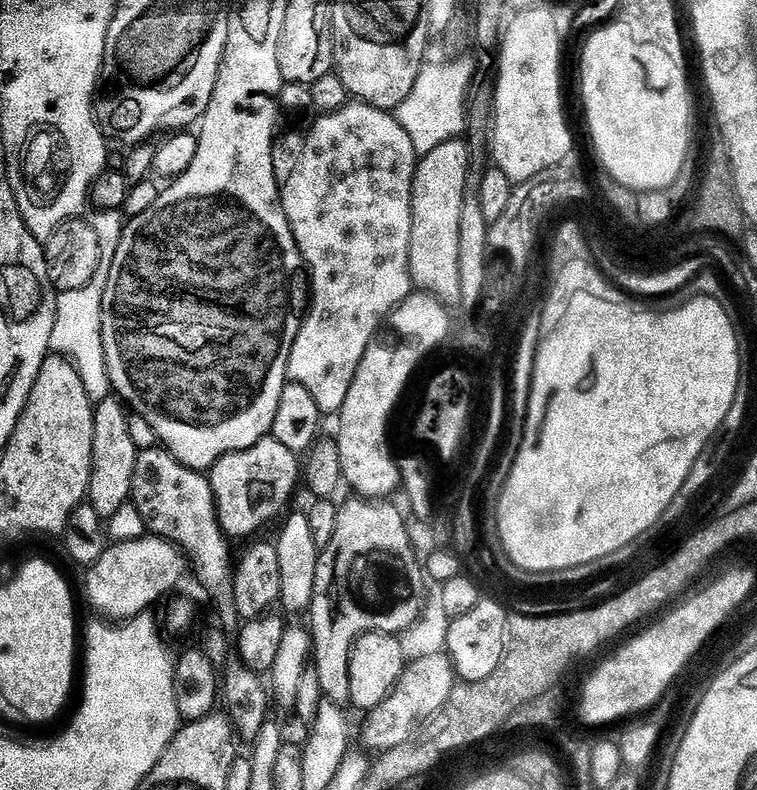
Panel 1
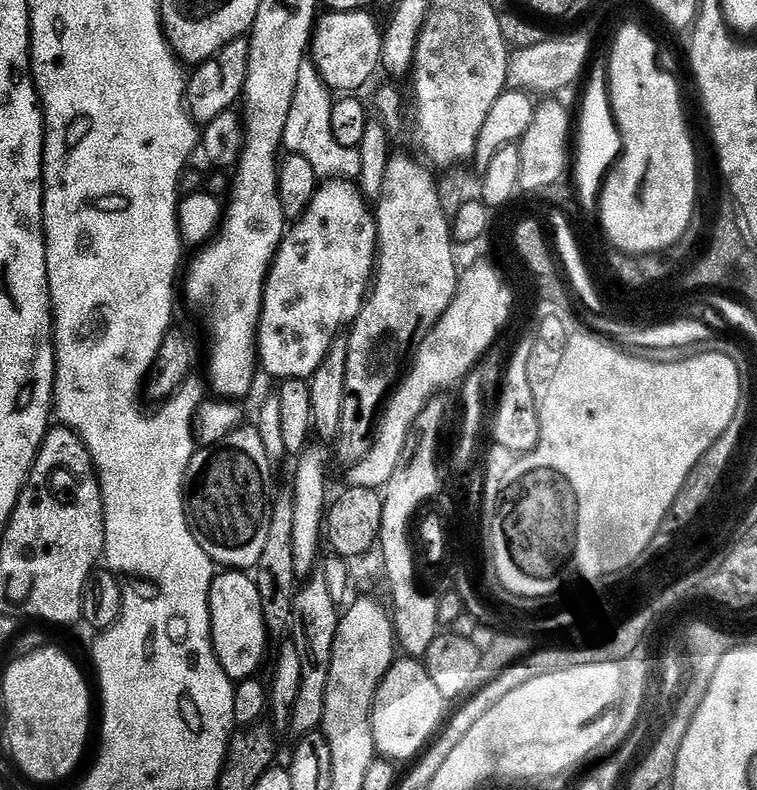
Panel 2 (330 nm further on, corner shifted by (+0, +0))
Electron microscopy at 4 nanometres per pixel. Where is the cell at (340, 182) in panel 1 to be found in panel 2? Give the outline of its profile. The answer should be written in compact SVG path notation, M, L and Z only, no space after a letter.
M325 179L317 187L310 206L285 231L284 241L276 249L276 258L268 270L258 329L259 367L277 376L280 382L311 378L322 366L333 342L355 324L356 315L368 299L377 255L376 217L369 201L353 181Z

